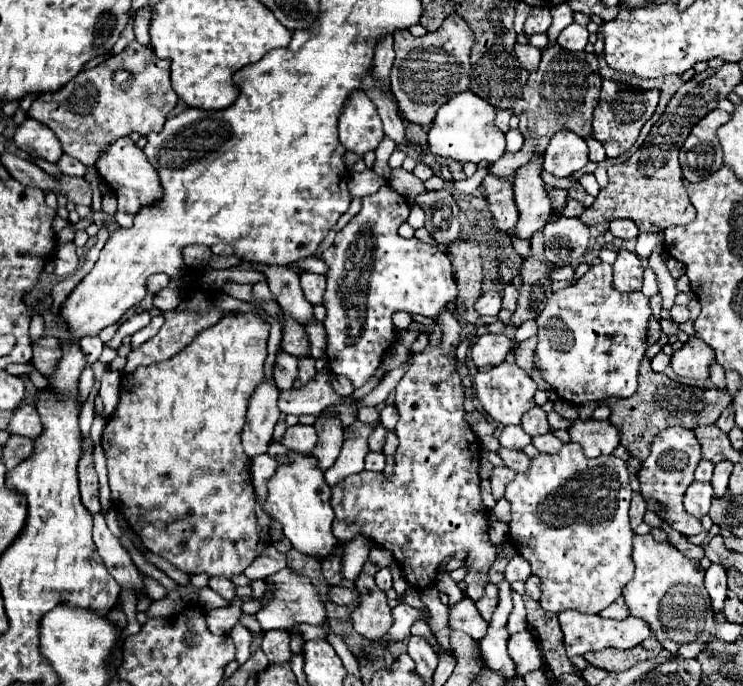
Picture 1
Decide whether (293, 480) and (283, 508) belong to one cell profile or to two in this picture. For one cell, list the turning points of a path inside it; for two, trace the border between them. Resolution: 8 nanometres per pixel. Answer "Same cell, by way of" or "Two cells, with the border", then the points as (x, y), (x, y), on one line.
Same cell, by way of (286, 494)

